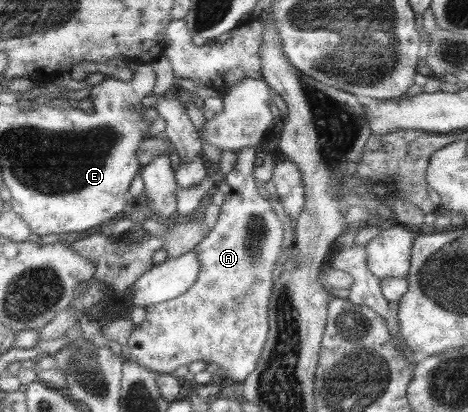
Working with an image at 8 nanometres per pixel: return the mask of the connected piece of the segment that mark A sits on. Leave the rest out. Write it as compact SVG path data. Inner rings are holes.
M256 147L253 148L252 150L241 150L239 152L237 152L237 154L239 156L236 161L236 165L232 169L232 171L230 171L230 173L226 173L226 175L219 175L219 179L222 181L222 183L226 183L226 185L228 185L228 187L230 188L230 191L228 191L228 193L226 193L226 195L224 195L224 203L222 203L222 205L220 205L220 213L218 215L218 220L216 221L216 224L214 225L214 227L212 227L212 229L210 229L208 231L208 234L204 237L204 239L200 240L200 242L198 242L198 244L196 244L196 246L194 246L193 251L194 251L194 253L196 253L196 259L198 259L198 275L196 276L196 280L194 280L192 285L190 285L190 287L188 287L187 291L184 291L184 294L178 295L178 297L170 299L169 301L166 301L166 302L156 303L155 305L150 305L148 308L145 309L146 314L145 314L144 320L140 324L136 324L135 326L133 326L132 331L130 332L130 335L128 336L128 339L127 339L126 347L128 347L128 353L130 353L130 362L136 362L138 365L144 366L144 369L152 370L153 372L156 372L157 374L170 374L174 369L176 369L176 367L180 367L180 365L187 365L189 363L192 363L192 361L202 361L205 364L215 363L218 367L220 367L220 369L224 370L224 373L226 373L226 377L229 382L236 382L236 383L241 383L241 381L244 381L244 378L246 378L246 376L248 376L248 373L250 373L252 371L252 369L254 369L254 366L256 365L256 362L258 361L260 351L263 348L264 341L267 337L267 310L266 309L267 309L268 299L270 298L270 295L271 295L271 288L273 287L272 270L273 270L276 259L282 253L281 223L280 223L279 219L275 216L275 214L272 212L269 201L267 199L262 199L262 197L260 197L260 195L257 193L256 187L258 186L258 183L256 183L255 180L251 177L252 171L255 168L255 166L253 165L253 157L252 157L252 155L254 153L254 149L256 149Z

